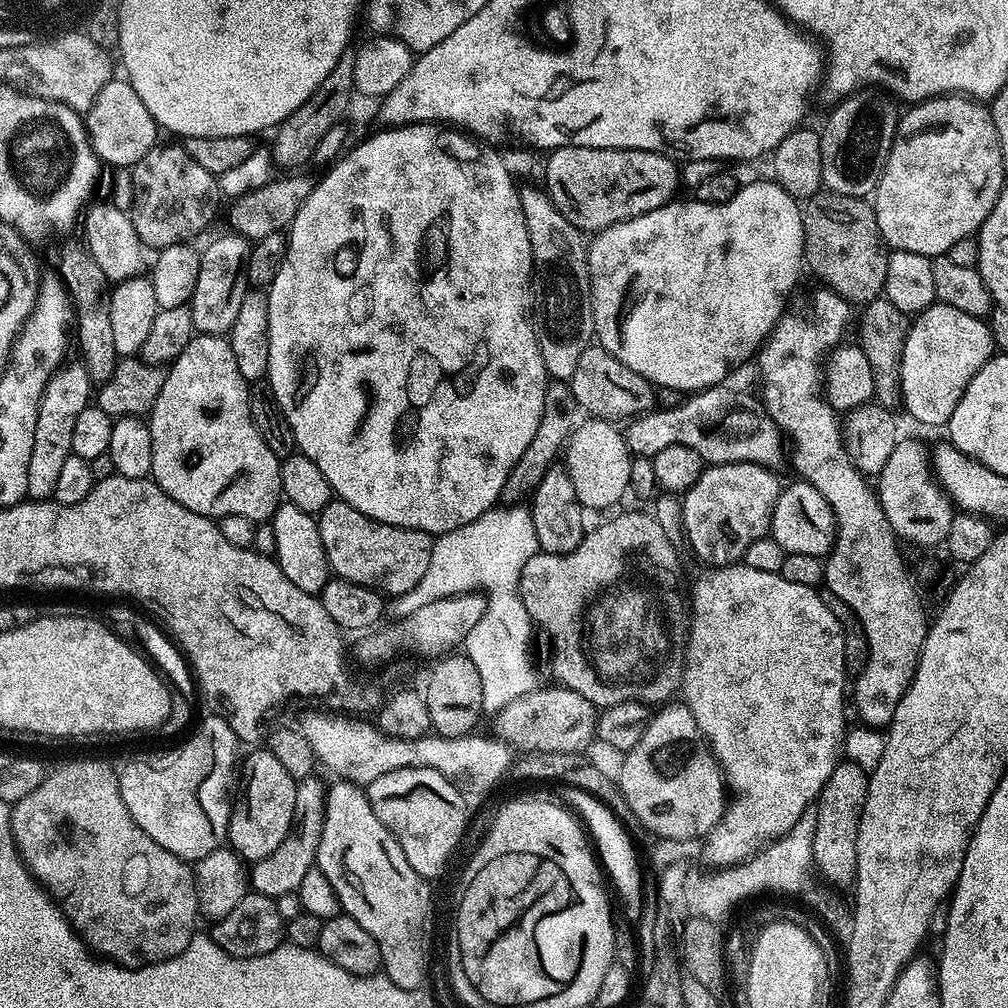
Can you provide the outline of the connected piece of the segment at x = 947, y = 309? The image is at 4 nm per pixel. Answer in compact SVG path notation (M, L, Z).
M931 304L908 325L900 359L900 399L920 424L947 425L966 386L994 355L992 332L979 316L954 310L954 306Z

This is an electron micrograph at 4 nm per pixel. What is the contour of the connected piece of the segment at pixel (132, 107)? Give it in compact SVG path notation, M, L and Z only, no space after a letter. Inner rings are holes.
M113 78L106 86L102 86L102 90L98 90L98 96L88 107L83 122L92 153L105 165L112 164L113 169L131 169L133 164L137 164L158 144L156 119L150 114L150 110L146 110L146 102L138 98L132 83L124 78Z

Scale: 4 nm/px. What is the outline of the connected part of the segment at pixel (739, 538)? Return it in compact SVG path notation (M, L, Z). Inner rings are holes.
M751 460L705 467L700 479L693 482L682 496L682 532L686 540L688 536L688 544L696 551L698 559L705 560L708 566L739 564L743 561L746 550L750 550L750 542L758 542L758 538L769 535L774 506L782 487L782 481L776 474L773 469L753 464Z

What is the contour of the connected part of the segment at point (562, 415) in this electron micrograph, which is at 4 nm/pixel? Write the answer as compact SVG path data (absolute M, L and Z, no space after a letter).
M552 382L548 385L548 393L544 395L544 409L542 418L538 422L538 430L534 430L534 439L530 446L526 446L522 458L514 462L514 470L510 470L510 478L506 478L506 486L502 486L499 503L504 506L520 506L536 491L538 482L557 463L556 455L561 455L572 433L576 431L578 417L576 412L581 411L580 403L574 398L571 387L564 382Z

